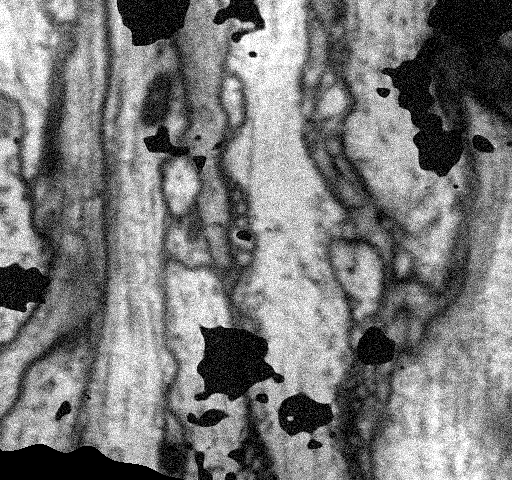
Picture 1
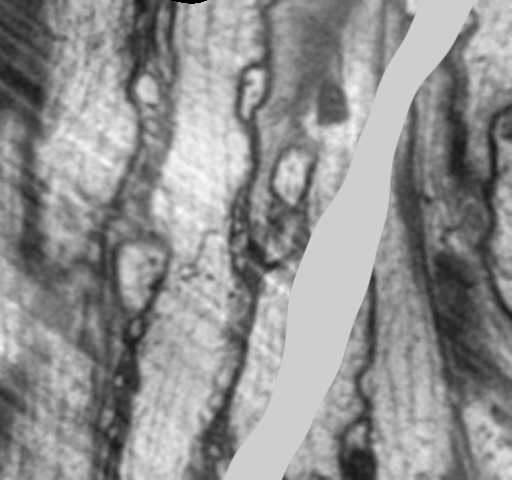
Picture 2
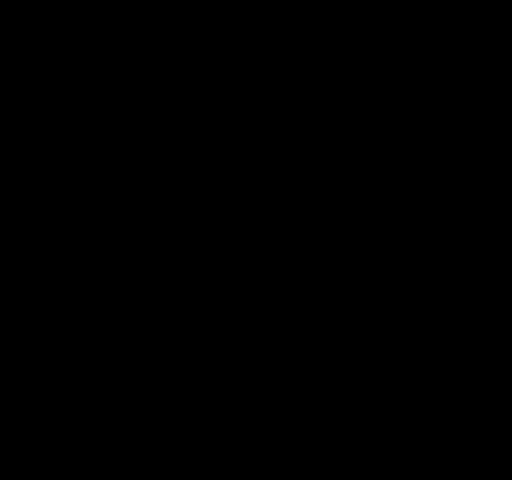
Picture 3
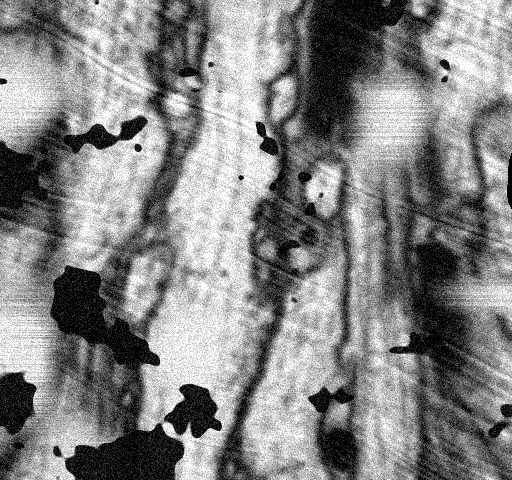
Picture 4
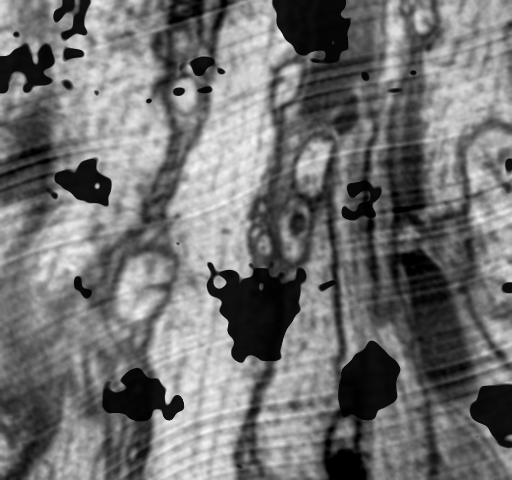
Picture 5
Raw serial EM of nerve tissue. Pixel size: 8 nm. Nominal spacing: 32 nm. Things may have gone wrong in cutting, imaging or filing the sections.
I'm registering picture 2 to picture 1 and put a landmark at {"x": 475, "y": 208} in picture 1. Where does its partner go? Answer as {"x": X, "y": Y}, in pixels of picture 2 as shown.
{"x": 27, "y": 188}

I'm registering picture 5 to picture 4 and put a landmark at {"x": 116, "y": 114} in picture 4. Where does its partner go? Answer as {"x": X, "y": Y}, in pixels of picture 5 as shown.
{"x": 115, "y": 98}

